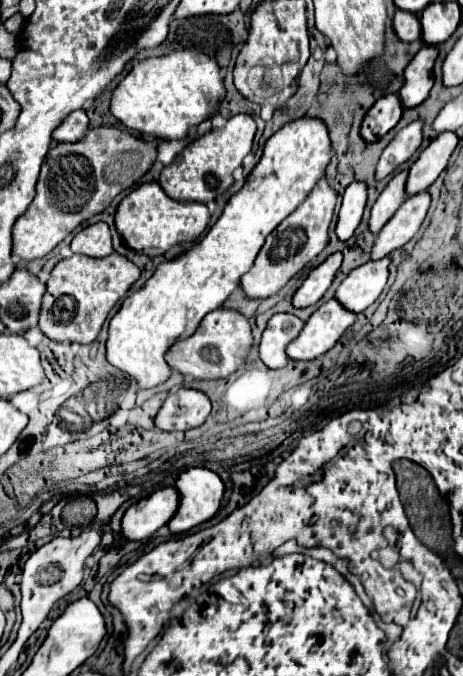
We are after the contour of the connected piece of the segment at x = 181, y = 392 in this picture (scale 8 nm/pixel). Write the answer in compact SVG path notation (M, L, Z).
M179 388L169 394L165 404L161 406L155 424L157 428L171 430L191 430L201 426L211 412L209 398L195 388Z

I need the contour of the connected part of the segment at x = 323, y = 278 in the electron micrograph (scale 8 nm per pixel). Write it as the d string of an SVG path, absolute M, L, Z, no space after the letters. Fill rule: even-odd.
M333 252L331 256L325 258L325 262L321 262L315 270L311 270L311 274L305 278L301 288L293 294L293 306L307 308L313 306L317 300L321 300L321 296L331 286L337 270L341 268L341 262L343 262L343 254Z

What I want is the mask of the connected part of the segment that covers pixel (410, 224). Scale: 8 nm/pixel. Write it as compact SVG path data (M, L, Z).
M427 190L409 196L401 204L401 208L393 214L393 218L377 234L375 246L371 250L371 258L383 258L393 250L405 246L419 232L427 216L429 204L431 204L431 196Z

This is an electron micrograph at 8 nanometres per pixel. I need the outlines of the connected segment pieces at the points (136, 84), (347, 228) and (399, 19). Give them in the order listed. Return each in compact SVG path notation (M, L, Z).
M177 50L135 64L113 90L111 114L129 130L159 140L183 140L193 128L217 112L223 98L225 86L217 60L197 50Z
M353 182L351 188L347 188L343 194L343 204L339 210L339 220L337 220L339 240L351 238L351 234L357 230L363 218L365 204L367 204L367 186L363 186L363 182Z
M397 10L395 18L393 18L393 26L397 36L403 42L413 42L413 40L421 40L421 22L417 14L405 12L405 10Z

